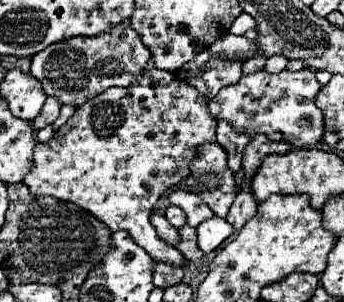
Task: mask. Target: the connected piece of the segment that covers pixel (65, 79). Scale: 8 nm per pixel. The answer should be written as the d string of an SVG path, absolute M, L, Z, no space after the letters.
M125 22L95 38L81 36L63 40L61 44L51 44L33 56L31 76L41 80L47 96L59 96L63 104L81 106L111 86L129 86L141 76L149 58L151 52L141 44L141 38L133 32L129 22Z

